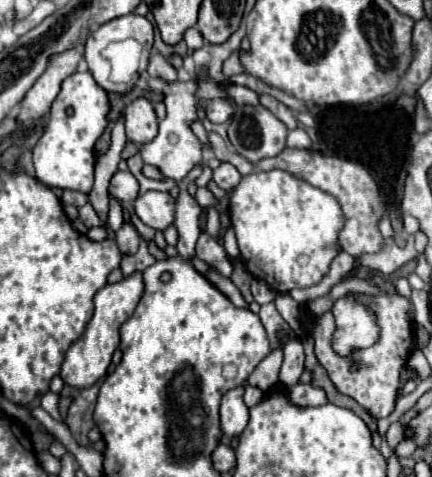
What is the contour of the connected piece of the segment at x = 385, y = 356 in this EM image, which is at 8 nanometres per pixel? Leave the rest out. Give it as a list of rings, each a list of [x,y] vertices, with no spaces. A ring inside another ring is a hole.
[[[372,276],[370,282],[374,282],[382,288],[380,296],[374,296],[372,300],[368,300],[370,306],[378,314],[378,324],[382,328],[382,336],[380,336],[378,344],[374,344],[372,348],[356,352],[354,358],[360,360],[358,372],[350,372],[350,360],[342,360],[340,356],[334,356],[334,350],[330,348],[330,340],[332,340],[332,332],[334,332],[334,316],[330,316],[330,312],[326,312],[320,318],[308,318],[308,328],[310,328],[310,334],[316,342],[316,348],[314,348],[316,358],[324,366],[324,370],[328,372],[334,388],[340,394],[346,394],[346,396],[354,398],[370,416],[384,418],[394,410],[396,392],[400,388],[400,372],[402,372],[402,366],[406,364],[406,360],[408,360],[408,356],[414,348],[414,344],[412,344],[414,326],[408,320],[408,312],[412,310],[412,304],[410,304],[410,300],[396,294],[394,284],[382,282],[376,276]]]

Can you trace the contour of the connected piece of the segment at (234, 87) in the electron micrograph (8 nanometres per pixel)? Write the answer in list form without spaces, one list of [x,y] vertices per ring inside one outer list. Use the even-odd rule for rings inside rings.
[[[230,84],[230,86],[224,88],[224,90],[234,98],[234,102],[236,102],[238,106],[242,106],[242,104],[258,106],[258,104],[260,104],[258,94],[256,94],[254,90],[250,90],[250,88],[244,88],[244,86],[238,86],[238,84]]]

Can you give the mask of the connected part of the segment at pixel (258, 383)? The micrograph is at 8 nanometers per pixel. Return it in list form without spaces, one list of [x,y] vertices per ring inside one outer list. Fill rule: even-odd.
[[[272,350],[250,374],[248,384],[260,388],[262,392],[268,392],[278,382],[278,372],[282,366],[282,350]]]

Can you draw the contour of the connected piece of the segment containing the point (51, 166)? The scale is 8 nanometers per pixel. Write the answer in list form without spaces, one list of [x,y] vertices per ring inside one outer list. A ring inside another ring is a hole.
[[[74,72],[64,78],[62,88],[50,108],[50,122],[34,146],[36,178],[50,188],[70,188],[88,194],[94,184],[94,142],[102,136],[110,110],[106,92],[94,82],[90,72]],[[72,106],[74,114],[68,116],[66,108]]]

